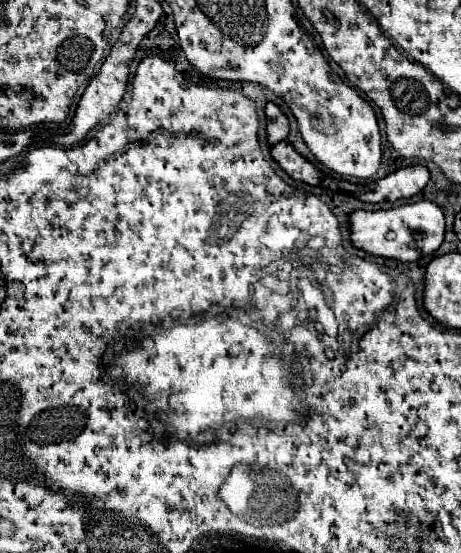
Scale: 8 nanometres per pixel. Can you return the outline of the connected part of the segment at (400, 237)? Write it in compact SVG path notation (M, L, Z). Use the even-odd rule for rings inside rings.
M421 200L415 204L405 204L391 210L355 210L351 214L351 242L375 256L393 258L399 262L419 260L423 254L433 254L445 236L445 216L435 202Z

